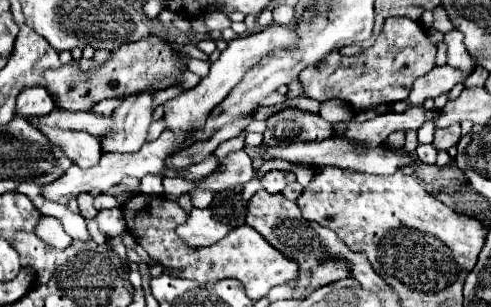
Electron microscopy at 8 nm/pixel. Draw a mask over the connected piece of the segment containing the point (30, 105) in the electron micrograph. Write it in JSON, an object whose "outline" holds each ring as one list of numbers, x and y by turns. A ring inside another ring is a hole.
{"outline":[[25,87,17,95,17,115,41,117,53,111,53,101,43,87]]}

